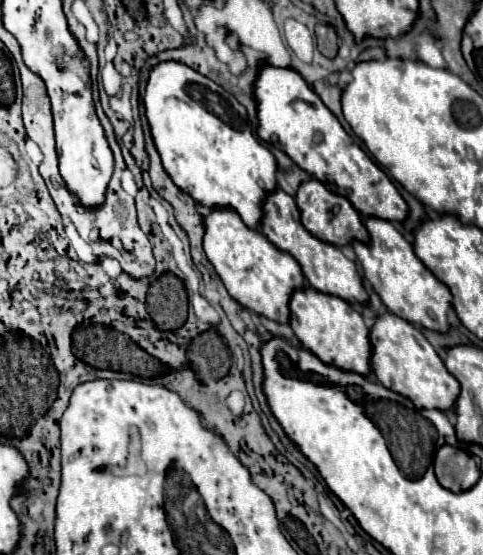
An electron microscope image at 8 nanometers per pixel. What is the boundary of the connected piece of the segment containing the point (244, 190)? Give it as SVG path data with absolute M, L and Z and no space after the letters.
M163 61L149 71L143 105L153 143L171 181L211 209L233 207L247 227L257 229L259 199L263 191L277 187L277 163L247 121L245 107L215 81L175 61Z

